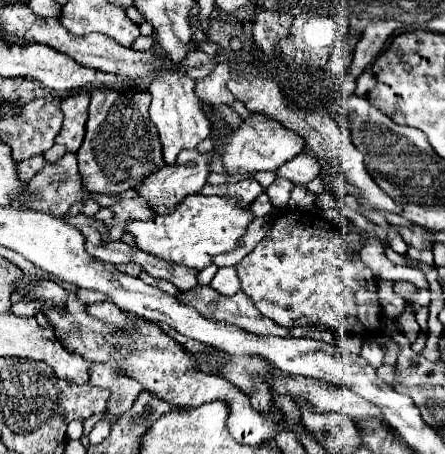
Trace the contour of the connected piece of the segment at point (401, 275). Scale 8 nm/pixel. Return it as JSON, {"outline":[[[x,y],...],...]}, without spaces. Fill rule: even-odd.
{"outline":[[[362,236],[363,248],[360,256],[371,269],[375,278],[386,281],[407,281],[419,288],[428,288],[428,282],[422,272],[402,265],[394,265],[385,255],[380,241]]]}

